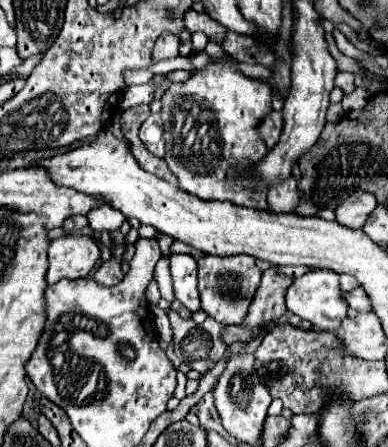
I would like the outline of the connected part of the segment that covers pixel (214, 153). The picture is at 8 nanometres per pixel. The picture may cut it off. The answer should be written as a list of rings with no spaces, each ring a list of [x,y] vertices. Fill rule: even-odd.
[[[214,58],[208,66],[196,70],[180,86],[170,84],[162,94],[162,122],[166,140],[166,164],[180,180],[182,190],[200,200],[230,200],[240,206],[268,210],[266,186],[248,192],[242,186],[228,188],[226,172],[232,164],[258,162],[268,152],[256,132],[256,124],[272,110],[272,90],[266,82],[248,78],[240,72],[238,60]]]

